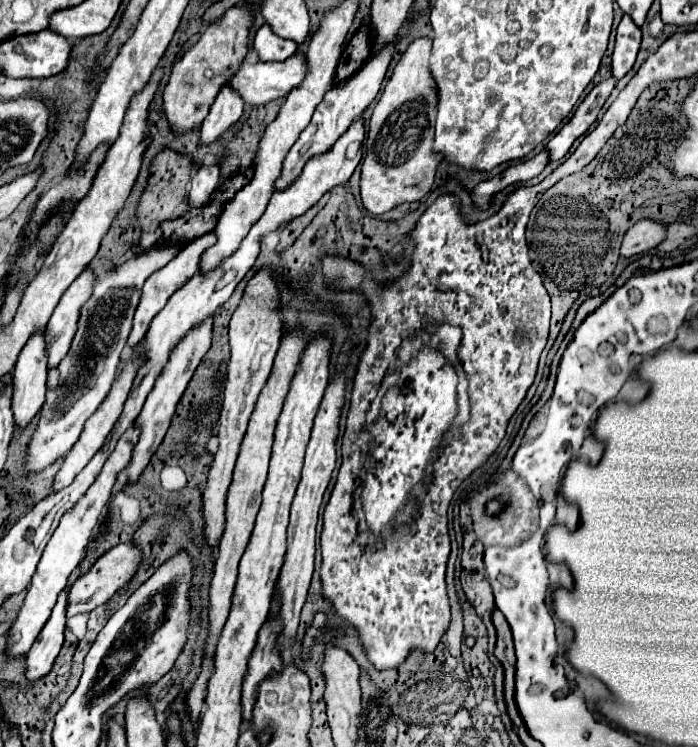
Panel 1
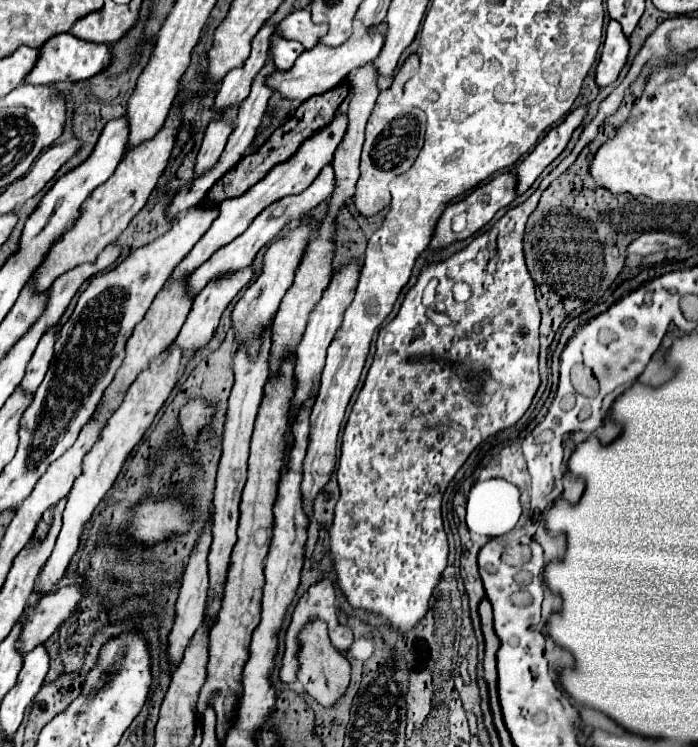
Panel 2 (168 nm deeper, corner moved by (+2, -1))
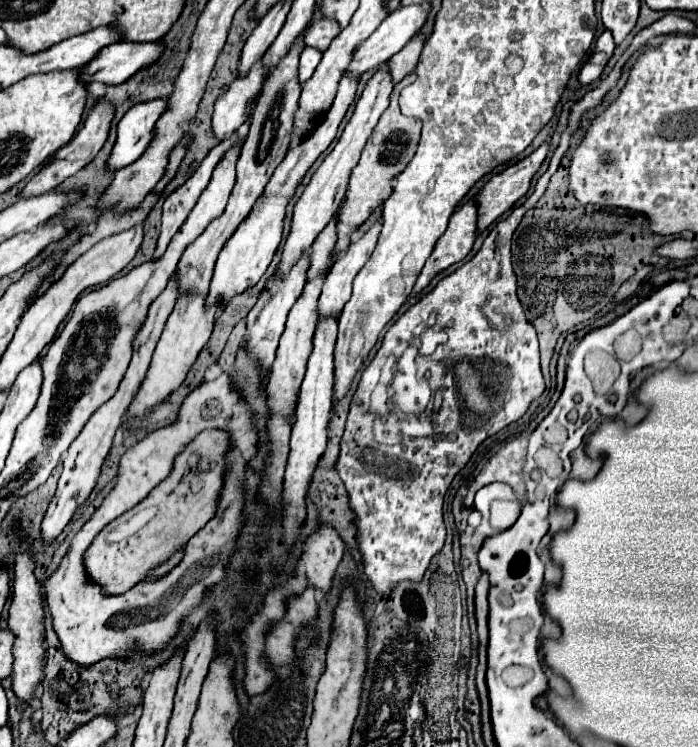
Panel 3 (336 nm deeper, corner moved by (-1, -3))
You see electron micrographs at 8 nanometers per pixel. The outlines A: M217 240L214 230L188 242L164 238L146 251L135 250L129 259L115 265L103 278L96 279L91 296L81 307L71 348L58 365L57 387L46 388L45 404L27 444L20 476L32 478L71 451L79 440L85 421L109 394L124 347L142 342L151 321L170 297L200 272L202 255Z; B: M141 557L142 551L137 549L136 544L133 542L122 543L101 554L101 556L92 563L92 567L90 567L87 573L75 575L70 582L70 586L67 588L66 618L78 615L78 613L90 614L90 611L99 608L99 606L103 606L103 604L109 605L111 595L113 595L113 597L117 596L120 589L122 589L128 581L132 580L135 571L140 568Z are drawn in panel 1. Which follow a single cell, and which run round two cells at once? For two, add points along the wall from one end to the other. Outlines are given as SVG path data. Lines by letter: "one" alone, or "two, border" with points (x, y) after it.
A: two, border (186, 242), (170, 261), (159, 268), (143, 284), (126, 344)
B: one

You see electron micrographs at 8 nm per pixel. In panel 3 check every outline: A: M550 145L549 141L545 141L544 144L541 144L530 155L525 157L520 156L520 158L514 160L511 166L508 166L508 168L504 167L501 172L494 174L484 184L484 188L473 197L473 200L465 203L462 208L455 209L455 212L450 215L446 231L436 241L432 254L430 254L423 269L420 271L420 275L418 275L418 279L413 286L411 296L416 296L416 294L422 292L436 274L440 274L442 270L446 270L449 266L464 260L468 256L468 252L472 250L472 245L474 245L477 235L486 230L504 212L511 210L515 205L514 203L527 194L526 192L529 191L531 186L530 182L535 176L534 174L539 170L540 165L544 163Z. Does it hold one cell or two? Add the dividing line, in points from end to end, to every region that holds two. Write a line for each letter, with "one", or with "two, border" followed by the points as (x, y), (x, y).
A: two, border (473, 200), (476, 211), (476, 235)

